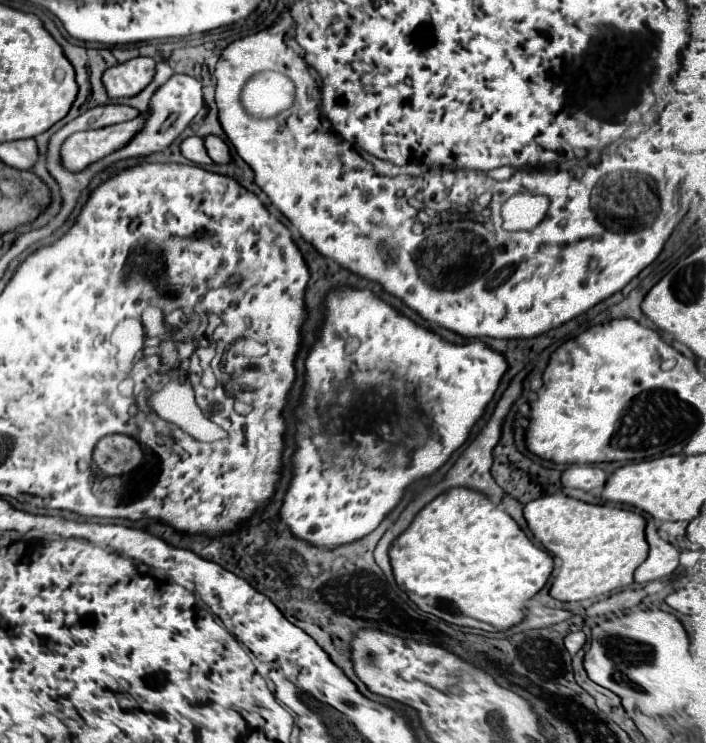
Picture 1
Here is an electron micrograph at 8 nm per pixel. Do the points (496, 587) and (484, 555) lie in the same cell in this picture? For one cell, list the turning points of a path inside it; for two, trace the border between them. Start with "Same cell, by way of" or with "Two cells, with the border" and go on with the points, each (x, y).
Same cell, by way of (493, 580)

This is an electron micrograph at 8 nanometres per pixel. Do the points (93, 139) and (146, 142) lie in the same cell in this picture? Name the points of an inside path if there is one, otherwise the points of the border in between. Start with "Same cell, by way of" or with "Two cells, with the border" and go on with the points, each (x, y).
Two cells, with the border (89, 167), (130, 145), (130, 142), (133, 142), (133, 139), (145, 129), (146, 122), (149, 121), (151, 115)

